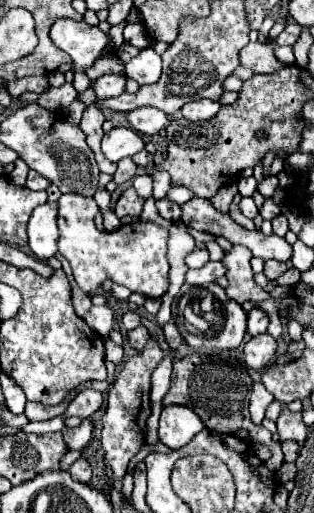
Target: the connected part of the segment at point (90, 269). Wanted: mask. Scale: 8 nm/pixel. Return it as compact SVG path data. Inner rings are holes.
M70 193L70 195L62 195L58 199L58 205L60 205L58 249L68 259L76 283L88 295L94 293L106 279L126 285L130 291L140 293L144 297L162 297L162 293L166 293L168 269L170 269L166 259L168 231L164 231L154 223L142 221L142 233L136 231L136 225L122 225L118 231L100 233L94 225L94 215L98 213L98 205L92 197Z

